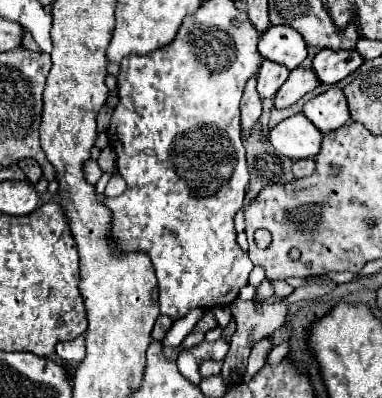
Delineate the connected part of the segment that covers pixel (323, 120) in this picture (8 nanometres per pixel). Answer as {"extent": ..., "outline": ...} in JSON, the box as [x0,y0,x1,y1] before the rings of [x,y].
{"extent":[303,87,351,133],"outline":[[[331,87],[329,91],[309,99],[303,107],[303,115],[321,131],[329,133],[351,121],[347,97],[339,87]]]}

